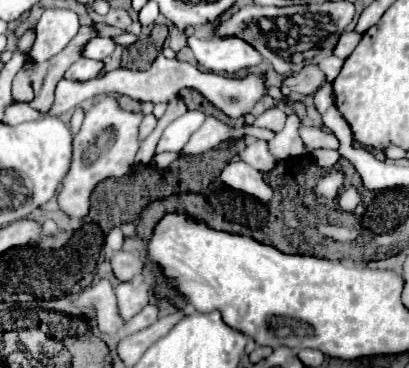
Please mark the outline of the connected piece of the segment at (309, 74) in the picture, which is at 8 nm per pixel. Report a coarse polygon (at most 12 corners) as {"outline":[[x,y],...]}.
{"outline":[[308,64],[284,82],[284,94],[314,94],[324,82],[324,72]]}

